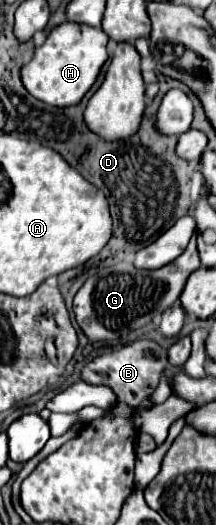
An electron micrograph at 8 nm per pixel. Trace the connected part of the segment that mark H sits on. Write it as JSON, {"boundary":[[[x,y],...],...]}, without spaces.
{"boundary":[[[66,21],[54,27],[48,33],[46,41],[40,47],[36,47],[32,61],[20,69],[26,91],[48,105],[56,107],[78,105],[86,91],[94,85],[104,61],[108,59],[106,43],[108,43],[106,33],[90,25]]]}

